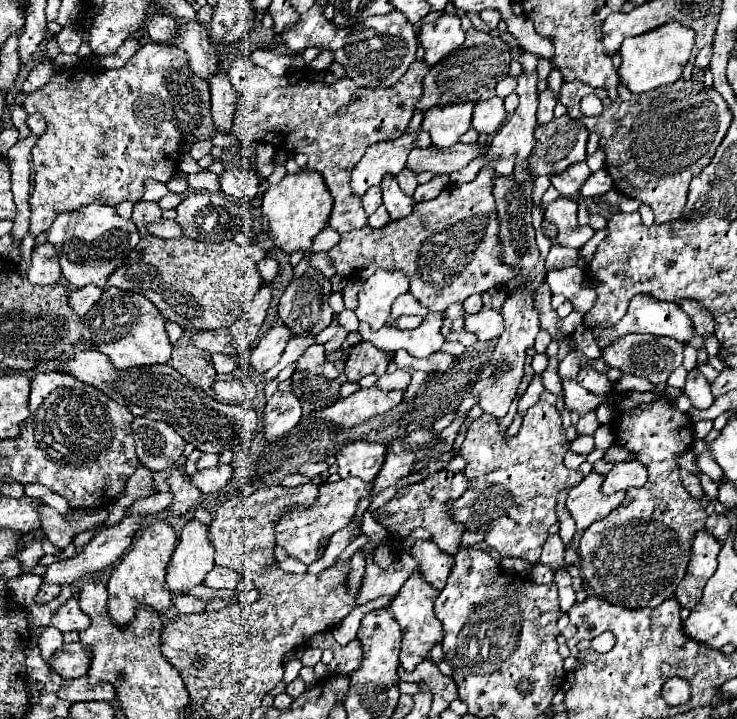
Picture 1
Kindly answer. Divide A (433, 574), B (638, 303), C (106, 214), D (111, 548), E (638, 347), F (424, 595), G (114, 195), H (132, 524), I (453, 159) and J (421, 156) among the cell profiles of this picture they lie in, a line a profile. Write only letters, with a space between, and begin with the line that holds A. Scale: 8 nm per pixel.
A
B
C
D H
E
F
G
I J

